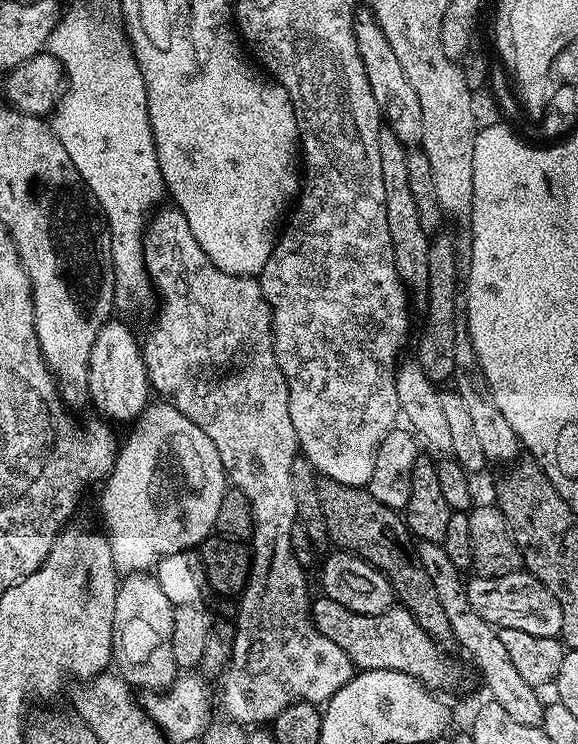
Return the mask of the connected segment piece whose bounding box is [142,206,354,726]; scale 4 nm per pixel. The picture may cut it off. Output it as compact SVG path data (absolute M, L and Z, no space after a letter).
M175 206L167 207L161 207L144 229L144 264L158 293L158 304L160 300L156 321L142 336L144 365L149 385L155 391L157 388L167 403L186 414L186 418L214 442L231 487L246 494L252 507L248 581L238 596L234 650L218 683L220 704L228 715L225 717L241 726L260 726L275 721L286 706L299 700L317 706L327 705L332 696L352 680L354 665L346 650L330 642L330 638L312 624L308 580L304 577L306 568L292 549L292 531L298 521L290 474L298 455L298 441L294 422L290 422L288 380L274 354L272 308L262 294L259 279L218 270L218 266L206 258L206 250L198 246L198 238L190 234L186 218Z

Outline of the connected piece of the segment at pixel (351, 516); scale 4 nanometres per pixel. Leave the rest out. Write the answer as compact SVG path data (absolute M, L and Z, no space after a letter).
M324 480L320 484L320 501L328 540L373 564L390 582L395 599L414 614L428 636L437 642L451 641L450 622L446 622L446 614L442 610L442 602L438 602L430 574L416 556L414 537L408 531L405 517L395 508L382 506L382 502L364 488L351 488L336 480Z

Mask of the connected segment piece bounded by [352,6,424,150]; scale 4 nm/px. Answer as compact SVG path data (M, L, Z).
M367 6L361 8L361 12L355 13L352 25L356 35L358 54L362 58L362 66L368 75L374 102L378 102L387 127L392 129L392 133L404 143L405 148L419 149L422 145L424 123L422 122L422 106L418 106L418 94L414 94L414 86L410 86L406 74L402 71L402 65L399 64L394 50L390 47L386 34L376 21L376 15Z

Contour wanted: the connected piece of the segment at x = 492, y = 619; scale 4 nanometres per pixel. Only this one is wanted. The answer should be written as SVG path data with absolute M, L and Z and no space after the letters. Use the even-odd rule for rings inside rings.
M517 570L501 576L476 576L466 584L470 606L486 623L503 630L522 630L535 636L560 636L562 606L558 598L536 576Z

